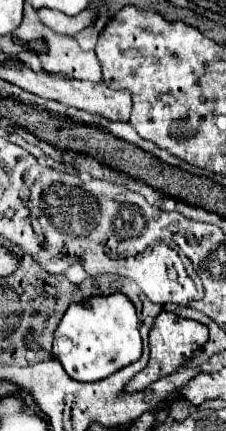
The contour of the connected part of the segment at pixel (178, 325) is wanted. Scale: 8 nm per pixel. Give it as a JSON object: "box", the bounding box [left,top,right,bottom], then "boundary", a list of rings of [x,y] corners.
{"box":[125,312,209,392],"boundary":[[[161,312],[161,314],[157,316],[157,328],[151,328],[151,332],[149,332],[149,342],[153,342],[149,364],[147,364],[137,376],[133,376],[133,380],[129,380],[129,386],[125,386],[125,392],[139,392],[139,390],[145,390],[145,388],[147,388],[151,382],[155,382],[157,378],[175,372],[177,368],[181,368],[181,366],[191,358],[191,354],[193,354],[195,350],[203,348],[207,340],[209,340],[209,330],[207,330],[201,322],[185,320],[185,318],[179,318],[179,316],[175,316],[175,314]]]}

